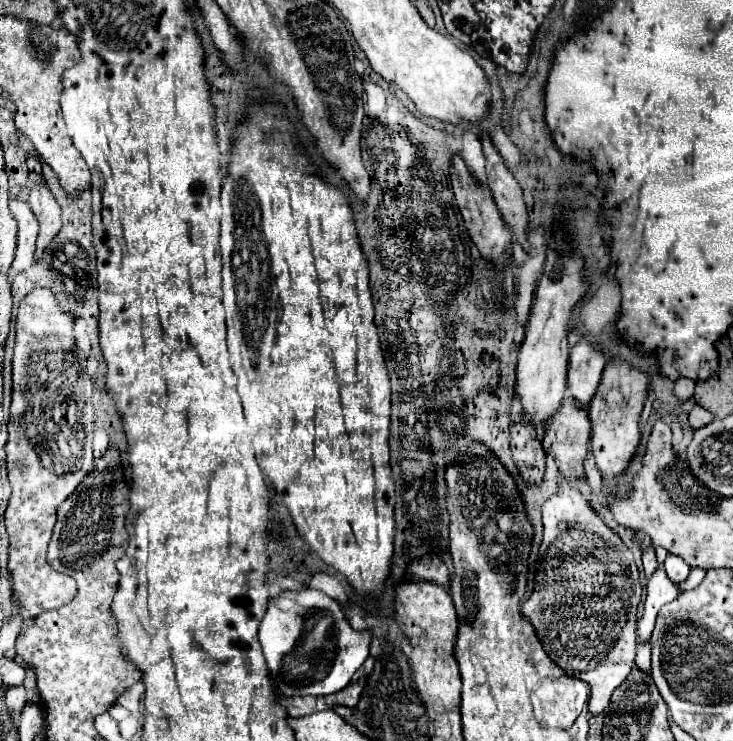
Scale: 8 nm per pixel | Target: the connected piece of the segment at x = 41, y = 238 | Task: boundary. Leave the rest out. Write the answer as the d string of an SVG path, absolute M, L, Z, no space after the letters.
M46 184L34 186L28 202L40 224L40 234L36 240L36 262L40 262L44 250L52 244L52 240L56 238L56 234L60 230L60 206L56 204L56 200Z

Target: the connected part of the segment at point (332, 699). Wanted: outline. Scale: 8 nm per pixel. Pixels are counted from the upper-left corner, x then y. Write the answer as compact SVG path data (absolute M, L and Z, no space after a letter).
M362 678L360 682L348 684L344 690L340 690L340 692L336 692L336 694L332 694L332 696L326 696L328 706L330 706L330 704L340 704L340 706L350 706L350 708L356 706L356 702L358 702L364 686L366 686L366 678Z

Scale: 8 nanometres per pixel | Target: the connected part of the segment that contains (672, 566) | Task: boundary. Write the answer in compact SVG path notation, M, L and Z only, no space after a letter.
M668 556L664 566L666 566L666 574L672 582L682 582L690 574L690 566L680 556Z

